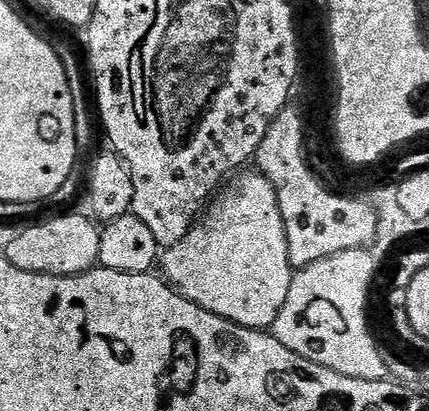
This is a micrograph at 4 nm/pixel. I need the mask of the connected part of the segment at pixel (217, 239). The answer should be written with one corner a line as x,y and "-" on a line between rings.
260,173
245,174
238,174
208,204
207,210
193,224
187,237
183,237
179,245
168,248
160,256
159,267
160,270
165,270
163,272
165,282
175,288
180,295
187,297
187,301
232,323
244,327
269,329
272,328
275,317
279,317
279,309
283,309
283,301
287,301
295,268
289,260
287,233
283,225
283,217
279,213
276,187

